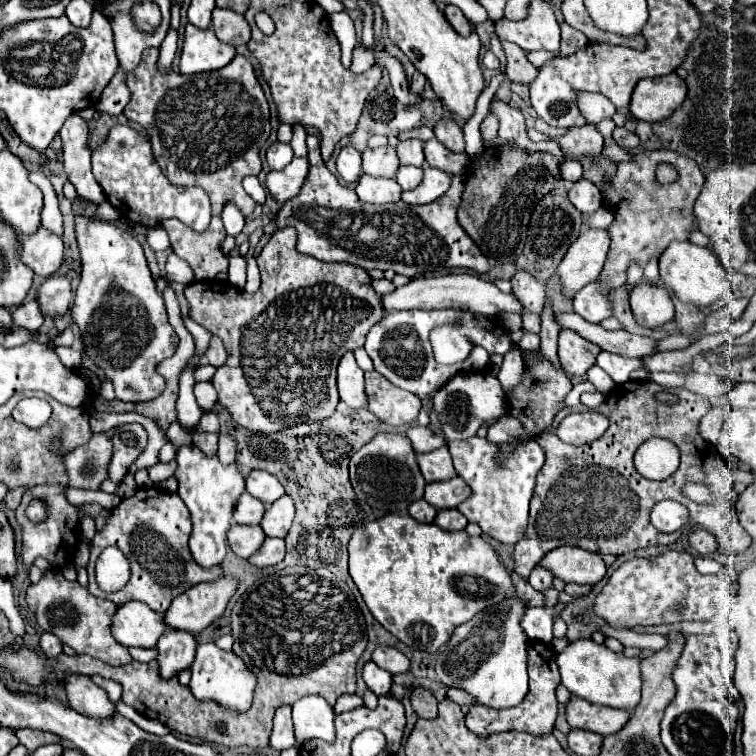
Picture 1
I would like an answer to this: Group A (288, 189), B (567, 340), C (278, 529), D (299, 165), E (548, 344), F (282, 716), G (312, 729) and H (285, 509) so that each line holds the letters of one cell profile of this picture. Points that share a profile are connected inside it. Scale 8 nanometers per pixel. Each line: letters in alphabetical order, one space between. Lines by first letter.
A D
B
C H
E
F
G

